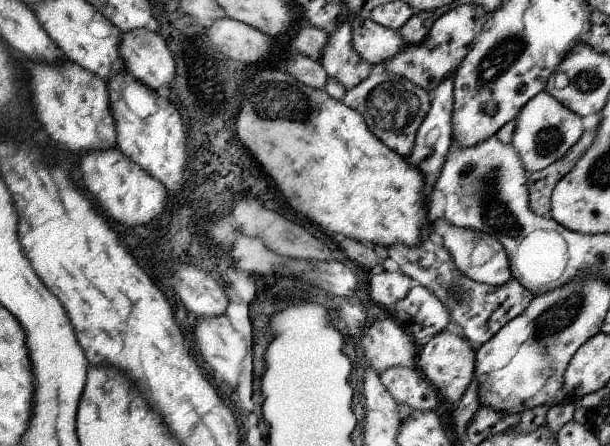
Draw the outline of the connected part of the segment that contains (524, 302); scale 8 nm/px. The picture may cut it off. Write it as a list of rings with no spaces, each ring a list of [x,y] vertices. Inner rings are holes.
[[[423,228],[423,242],[419,242],[419,246],[391,246],[387,250],[389,258],[399,264],[401,274],[409,276],[411,280],[415,280],[419,286],[425,286],[427,290],[431,290],[449,310],[449,316],[455,324],[461,326],[461,330],[465,332],[465,336],[471,342],[477,344],[485,344],[487,340],[491,340],[503,326],[507,326],[513,318],[519,318],[523,314],[525,308],[529,308],[531,300],[535,298],[521,282],[517,280],[509,280],[501,286],[489,286],[489,284],[479,284],[473,282],[471,278],[467,278],[453,262],[451,254],[443,248],[443,246],[435,246],[429,240],[429,230]],[[451,286],[461,286],[459,294],[453,296],[451,294]]]

